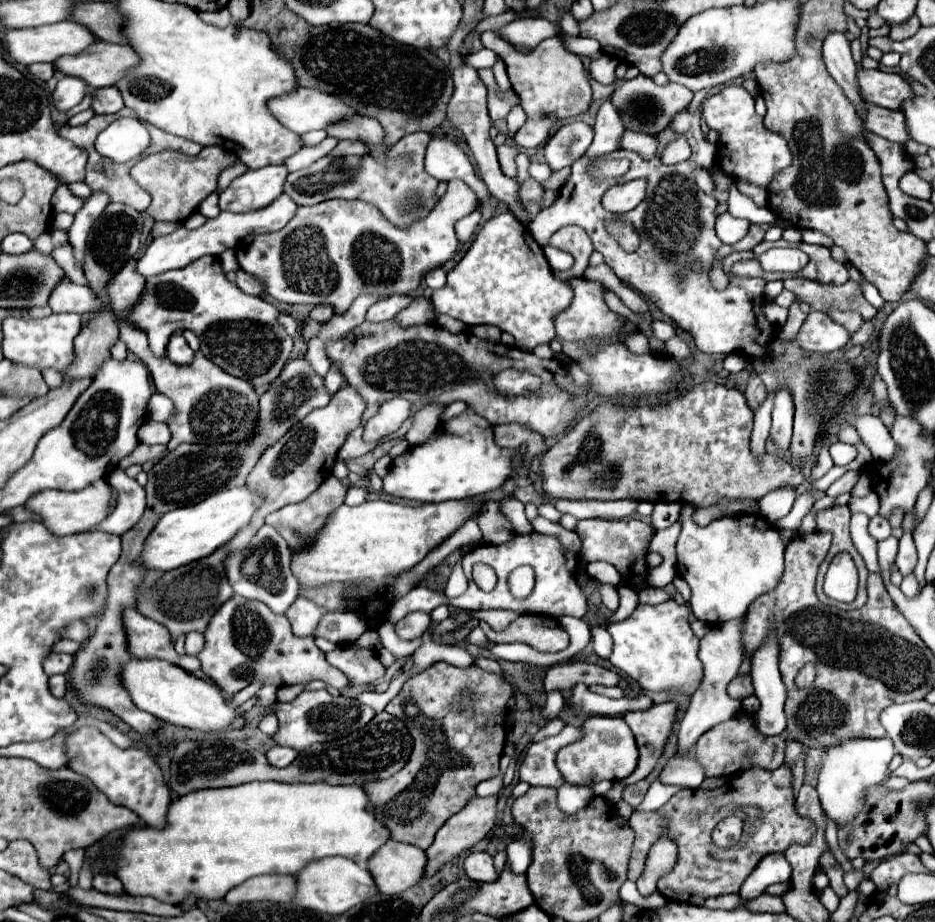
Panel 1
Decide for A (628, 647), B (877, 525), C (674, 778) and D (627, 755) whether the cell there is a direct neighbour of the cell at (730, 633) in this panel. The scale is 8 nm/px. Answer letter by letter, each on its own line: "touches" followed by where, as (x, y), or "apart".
A: touches (702, 666)
B: apart
C: touches (687, 755)
D: apart

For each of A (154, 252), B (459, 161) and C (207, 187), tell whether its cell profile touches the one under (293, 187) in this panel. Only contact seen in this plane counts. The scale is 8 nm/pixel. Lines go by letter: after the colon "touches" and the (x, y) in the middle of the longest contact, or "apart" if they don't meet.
A: touches (291, 198)
B: touches (424, 162)
C: apart

